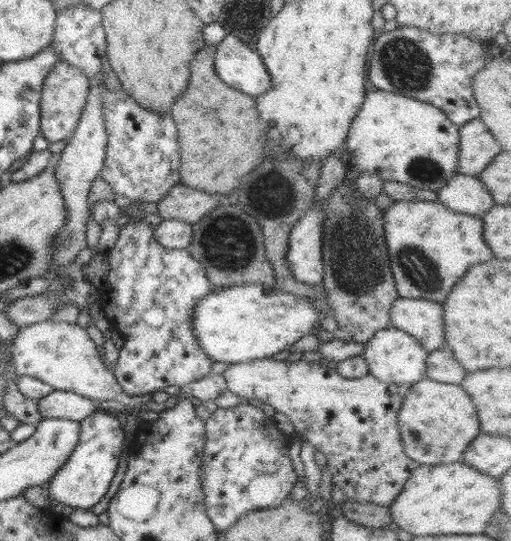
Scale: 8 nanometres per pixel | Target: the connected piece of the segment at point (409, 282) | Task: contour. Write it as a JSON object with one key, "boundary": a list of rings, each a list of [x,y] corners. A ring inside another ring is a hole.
{"boundary":[[[437,200],[394,201],[384,211],[384,237],[396,291],[402,298],[443,303],[468,268],[494,258],[484,241],[481,218],[454,212]]]}

